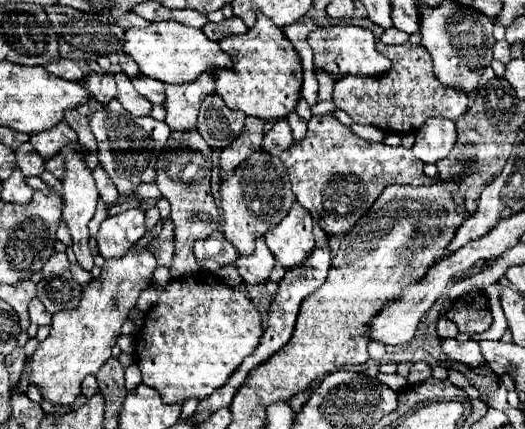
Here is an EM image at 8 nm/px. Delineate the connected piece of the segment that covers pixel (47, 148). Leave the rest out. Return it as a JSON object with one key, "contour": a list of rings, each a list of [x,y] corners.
{"contour":[[[61,122],[61,126],[53,126],[53,130],[45,130],[45,134],[33,134],[29,142],[43,158],[51,158],[59,154],[59,150],[65,144],[75,140],[77,140],[77,134],[71,130],[71,126],[67,122]]]}

